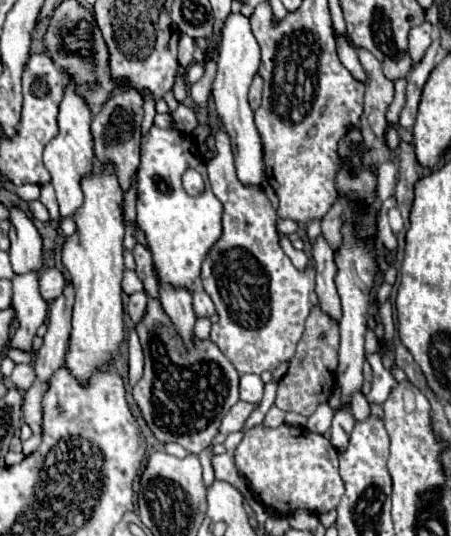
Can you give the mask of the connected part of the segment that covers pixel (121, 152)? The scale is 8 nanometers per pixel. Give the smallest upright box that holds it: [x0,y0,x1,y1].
[92,90,142,192]

